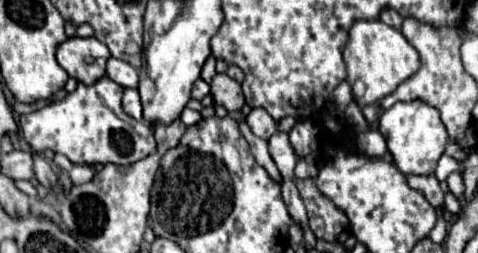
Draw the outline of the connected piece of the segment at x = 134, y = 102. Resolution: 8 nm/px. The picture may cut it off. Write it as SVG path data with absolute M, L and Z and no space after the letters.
M125 90L123 92L123 110L133 116L135 120L141 120L141 100L137 90Z

